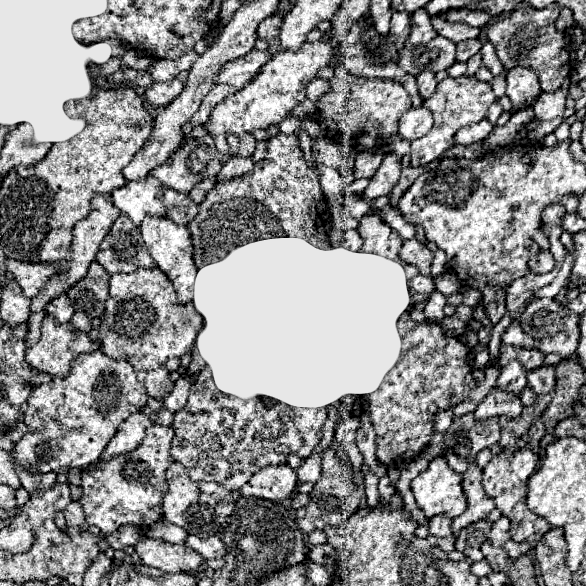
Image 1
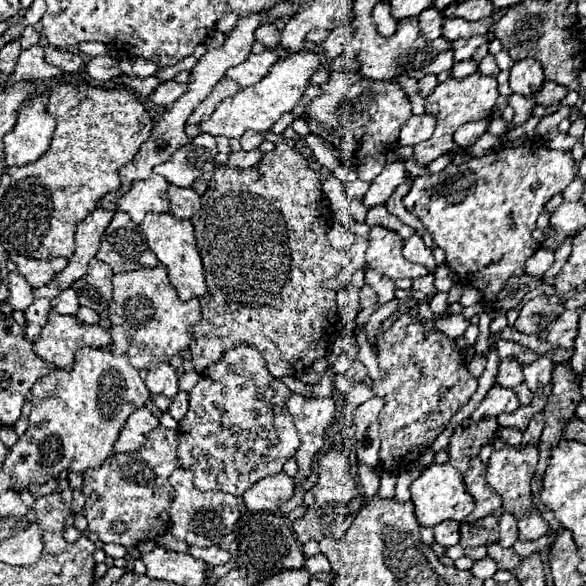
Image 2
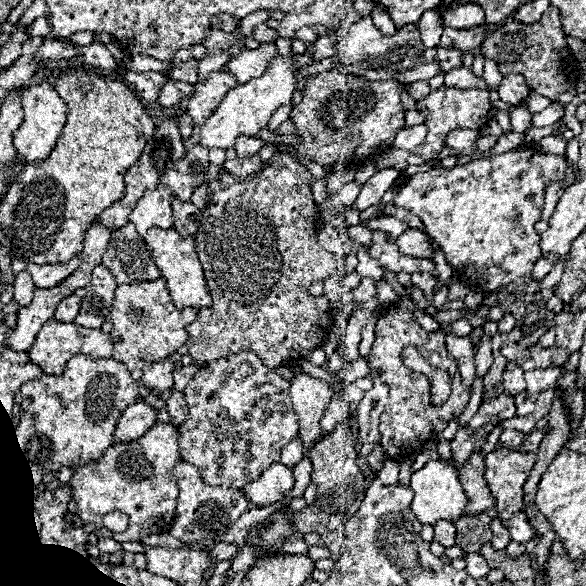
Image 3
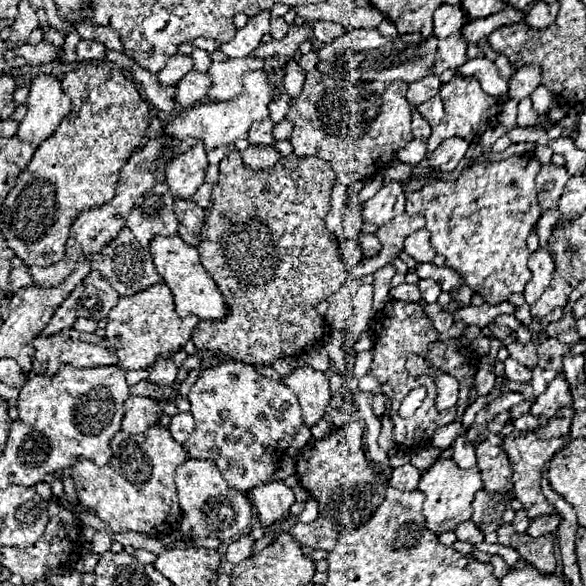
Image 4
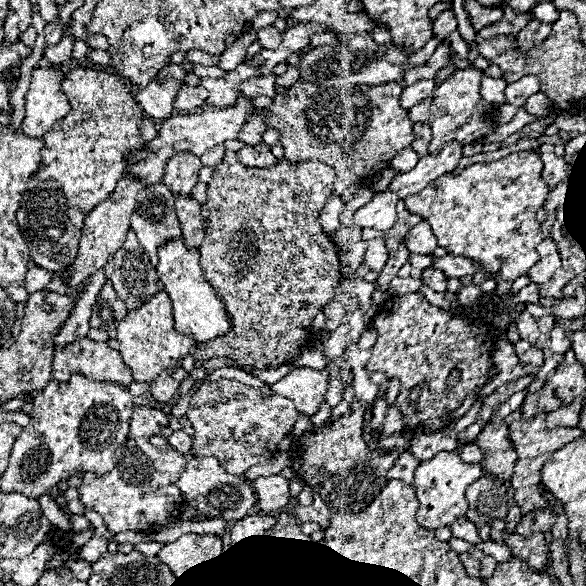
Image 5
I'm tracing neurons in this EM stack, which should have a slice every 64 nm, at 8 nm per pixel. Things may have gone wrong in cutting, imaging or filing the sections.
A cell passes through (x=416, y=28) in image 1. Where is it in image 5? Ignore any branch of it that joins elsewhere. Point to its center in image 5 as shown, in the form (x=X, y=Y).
(x=447, y=23)

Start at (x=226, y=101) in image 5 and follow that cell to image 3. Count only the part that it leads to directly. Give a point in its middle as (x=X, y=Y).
(x=209, y=92)

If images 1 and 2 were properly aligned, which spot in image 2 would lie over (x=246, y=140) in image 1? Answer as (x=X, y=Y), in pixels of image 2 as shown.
(x=247, y=137)

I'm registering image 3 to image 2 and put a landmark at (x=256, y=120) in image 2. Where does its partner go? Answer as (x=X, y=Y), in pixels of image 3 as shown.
(x=249, y=124)

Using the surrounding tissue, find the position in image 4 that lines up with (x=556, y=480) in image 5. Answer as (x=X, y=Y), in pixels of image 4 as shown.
(x=562, y=482)

